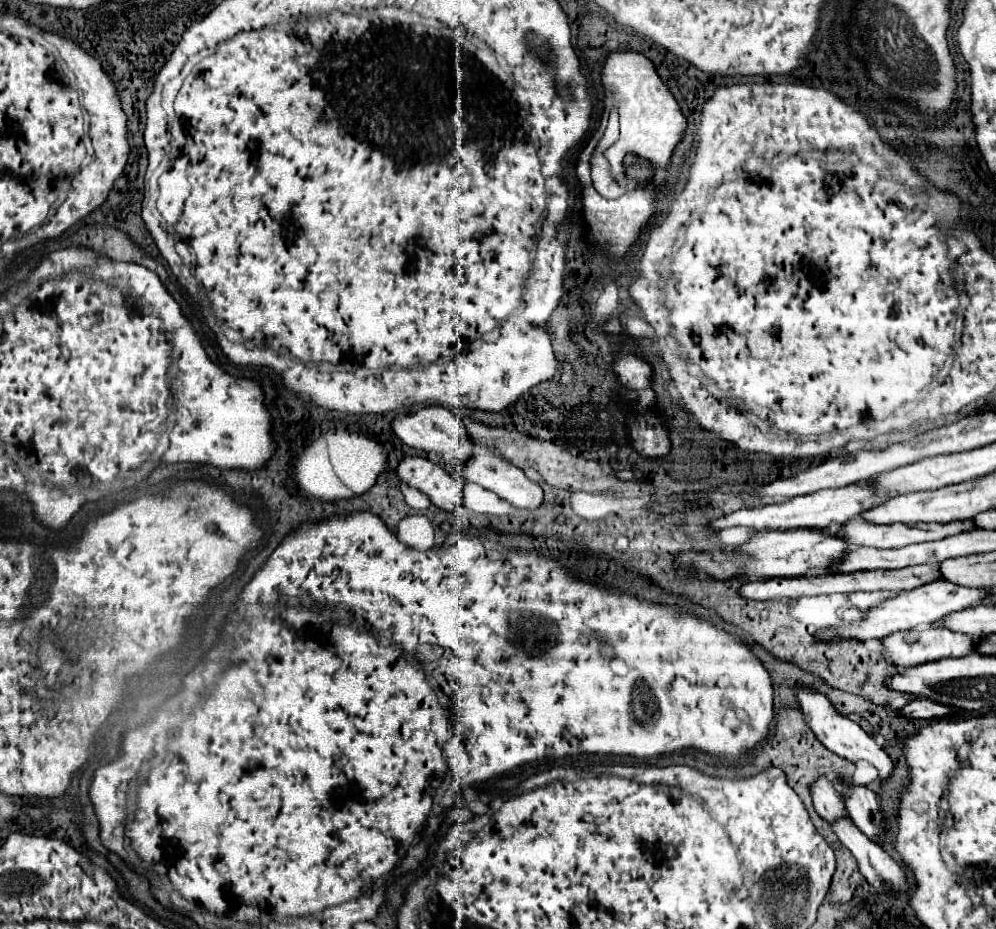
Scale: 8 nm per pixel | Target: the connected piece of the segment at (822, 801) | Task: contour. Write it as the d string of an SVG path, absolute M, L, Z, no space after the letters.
M821 776L817 782L813 782L811 794L813 794L815 810L823 820L837 822L841 818L847 818L843 796L835 790L835 786L825 776Z

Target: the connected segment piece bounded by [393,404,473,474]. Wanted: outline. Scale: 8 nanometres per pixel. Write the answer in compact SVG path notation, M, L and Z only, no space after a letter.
M431 404L431 406L425 406L421 410L413 410L413 412L405 412L405 414L399 414L395 420L393 420L393 432L397 434L397 438L415 448L415 450L425 450L425 452L437 452L443 456L443 460L447 462L447 470L453 474L453 466L461 466L461 460L469 458L471 456L471 440L469 440L469 434L463 426L463 422L445 406L437 406L437 404Z

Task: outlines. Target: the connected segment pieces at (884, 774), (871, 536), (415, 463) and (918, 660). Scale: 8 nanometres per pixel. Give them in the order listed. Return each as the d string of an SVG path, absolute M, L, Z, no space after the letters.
M799 686L799 688L797 688L797 700L799 700L799 706L801 706L803 714L809 714L809 718L811 718L811 720L809 720L809 726L811 726L811 730L815 732L815 736L819 738L819 742L821 742L825 748L829 748L831 752L835 752L835 754L841 756L841 758L847 758L849 762L859 762L859 760L871 762L871 764L879 770L879 780L891 778L895 764L893 764L891 756L883 750L883 746L879 746L879 744L875 742L873 734L865 732L857 722L849 720L847 716L841 716L841 714L833 708L833 704L831 704L823 694L815 692L813 688Z
M853 518L849 520L839 534L843 538L847 538L849 542L853 542L855 546L873 546L873 548L903 548L909 544L917 544L917 542L929 542L929 540L941 540L953 534L961 534L961 532L973 532L977 530L977 524L967 518L967 520L953 520L947 524L939 524L939 522L913 522L913 524L869 524L861 518Z
M405 456L397 466L397 474L409 486L425 492L431 504L453 512L463 504L463 484L441 466L421 456Z
M917 626L913 630L903 630L897 634L891 634L885 638L885 650L891 654L893 662L897 666L907 666L907 664L923 664L923 662L935 662L941 658L957 658L957 656L967 656L975 652L975 640L969 634L953 632L949 628L939 628L939 626Z

